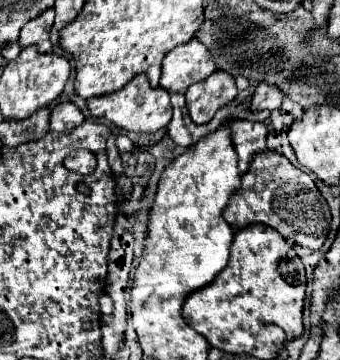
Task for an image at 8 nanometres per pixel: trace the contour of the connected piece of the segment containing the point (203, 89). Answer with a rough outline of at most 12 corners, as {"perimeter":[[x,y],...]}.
{"perimeter":[[215,71],[185,97],[193,123],[209,123],[239,91]]}

